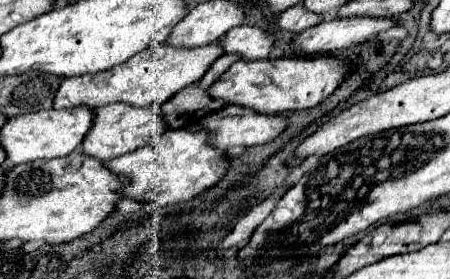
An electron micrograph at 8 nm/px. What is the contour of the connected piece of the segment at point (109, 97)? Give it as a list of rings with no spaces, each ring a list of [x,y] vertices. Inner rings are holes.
[[[214,42],[200,48],[182,48],[182,46],[170,46],[170,44],[150,44],[142,52],[134,54],[130,60],[118,64],[116,68],[110,68],[106,72],[98,74],[84,74],[84,76],[72,76],[64,78],[56,98],[54,108],[68,108],[68,106],[88,106],[98,108],[114,102],[130,102],[140,106],[152,106],[152,104],[164,104],[172,96],[176,96],[186,86],[198,82],[212,62],[224,54],[224,48]]]

